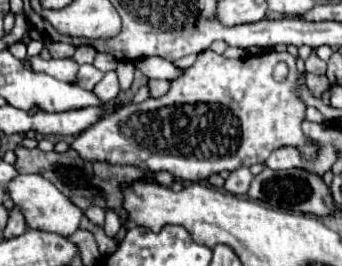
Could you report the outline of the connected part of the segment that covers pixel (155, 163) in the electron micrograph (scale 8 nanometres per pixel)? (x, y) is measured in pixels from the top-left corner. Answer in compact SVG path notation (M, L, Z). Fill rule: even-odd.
M206 49L198 55L196 63L182 71L180 77L170 81L170 91L160 99L146 99L144 103L130 103L112 115L100 119L88 127L70 147L78 149L82 157L110 163L138 165L150 171L168 171L182 181L204 181L220 171L234 171L238 167L250 167L264 163L274 149L292 145L304 151L304 159L312 159L312 145L302 137L302 121L306 119L306 105L296 93L296 85L302 73L296 69L294 57L286 53L262 53L240 59L228 59L224 55ZM276 61L288 63L288 77L284 83L276 83L272 69Z

